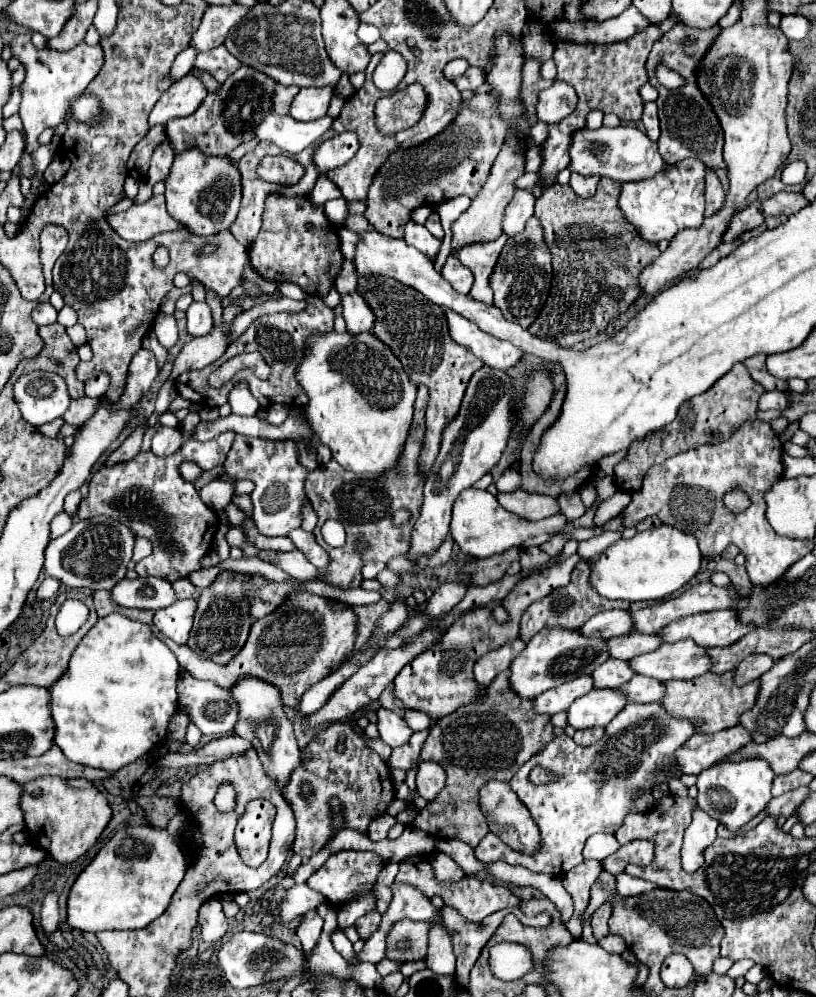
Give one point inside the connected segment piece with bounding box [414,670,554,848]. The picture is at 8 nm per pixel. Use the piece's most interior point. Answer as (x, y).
(491, 738)

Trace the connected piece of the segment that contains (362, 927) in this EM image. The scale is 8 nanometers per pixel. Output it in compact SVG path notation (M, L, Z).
M370 912L370 914L362 916L362 918L356 922L356 928L358 928L362 940L366 940L368 936L372 936L372 934L376 932L378 924L380 924L380 914L378 914L378 912Z

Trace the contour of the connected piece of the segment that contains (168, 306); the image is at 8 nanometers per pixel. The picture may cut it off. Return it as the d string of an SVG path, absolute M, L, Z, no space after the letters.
M174 288L174 290L170 290L170 292L162 299L160 311L172 315L175 311L176 301L182 294L188 294L188 292L190 292L190 288L182 288L182 290Z

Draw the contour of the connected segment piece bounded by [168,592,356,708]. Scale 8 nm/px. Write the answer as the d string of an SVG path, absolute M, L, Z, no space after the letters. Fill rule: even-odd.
M304 592L304 594L292 594L292 598L288 598L288 602L280 606L280 610L276 610L276 614L268 614L268 618L260 618L260 622L254 622L244 648L226 666L208 662L196 656L188 646L179 646L171 640L168 641L171 642L172 646L169 648L174 652L179 664L182 664L182 668L190 676L198 680L212 680L224 688L234 686L238 678L244 678L244 676L260 678L280 690L280 698L284 706L294 708L300 702L300 696L310 688L310 684L320 682L346 660L346 656L354 650L354 640L356 640L356 614L352 614L352 606L338 602L338 600L328 600L328 598L320 598L316 594Z

